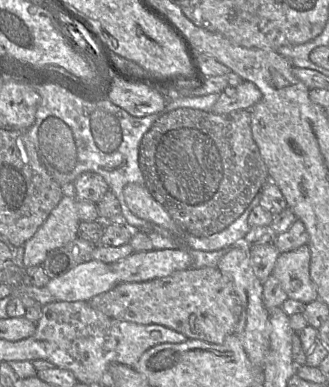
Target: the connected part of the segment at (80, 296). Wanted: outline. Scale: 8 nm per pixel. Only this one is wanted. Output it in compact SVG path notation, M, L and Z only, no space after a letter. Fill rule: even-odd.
M91 259L70 269L64 275L50 279L46 287L55 301L85 301L107 292L119 281L111 270L112 264Z

